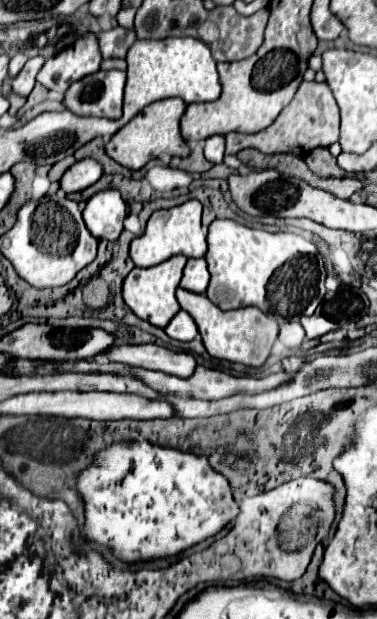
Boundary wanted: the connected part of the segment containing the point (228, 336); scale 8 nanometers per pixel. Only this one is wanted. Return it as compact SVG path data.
M184 288L176 290L176 298L182 310L186 310L198 324L198 332L210 356L218 360L246 364L246 366L262 366L270 356L270 348L278 338L278 324L270 316L266 316L262 310L238 308L238 310L224 312L216 304L212 304L206 294L194 294Z

